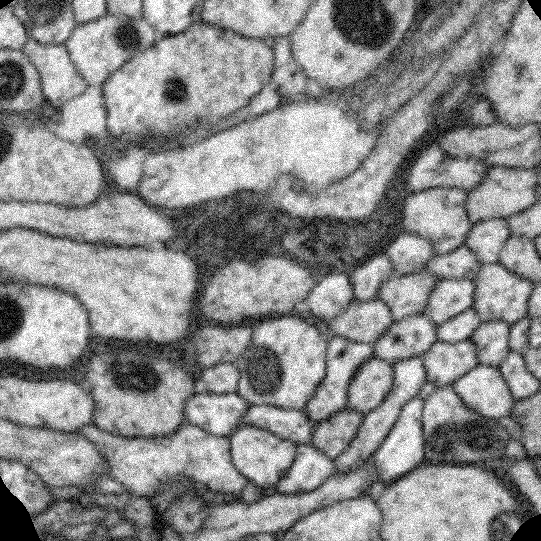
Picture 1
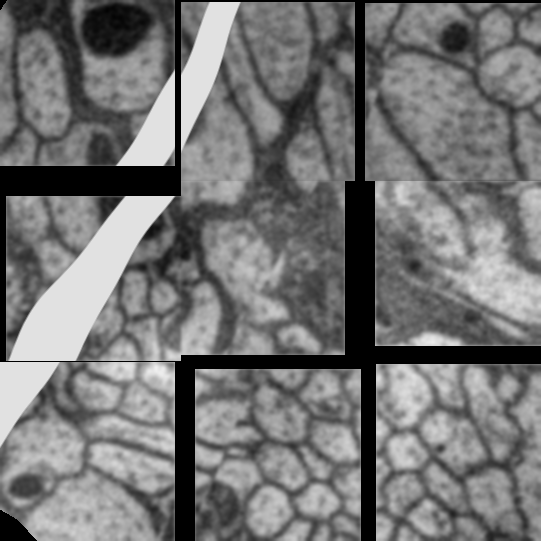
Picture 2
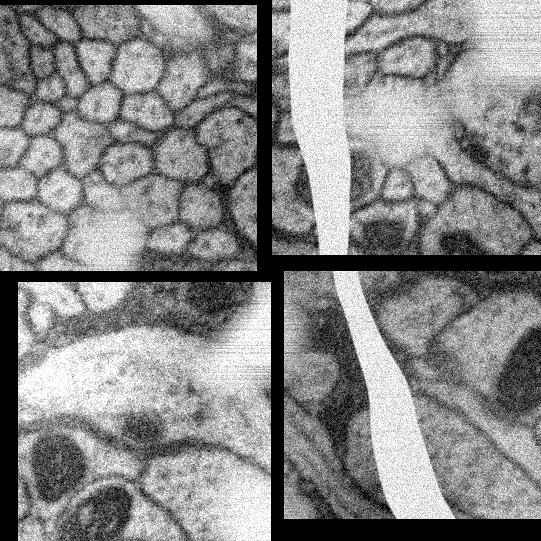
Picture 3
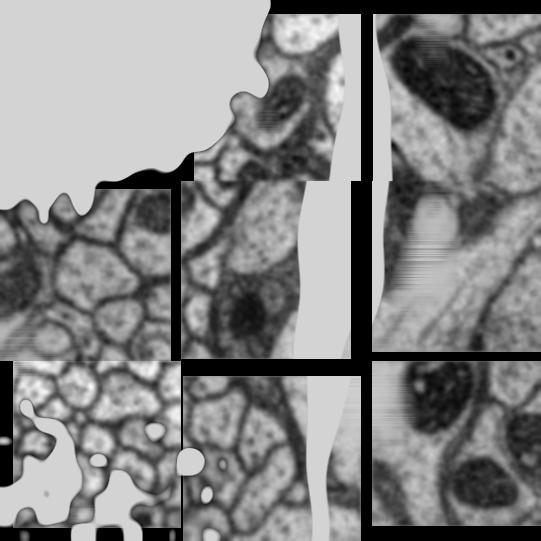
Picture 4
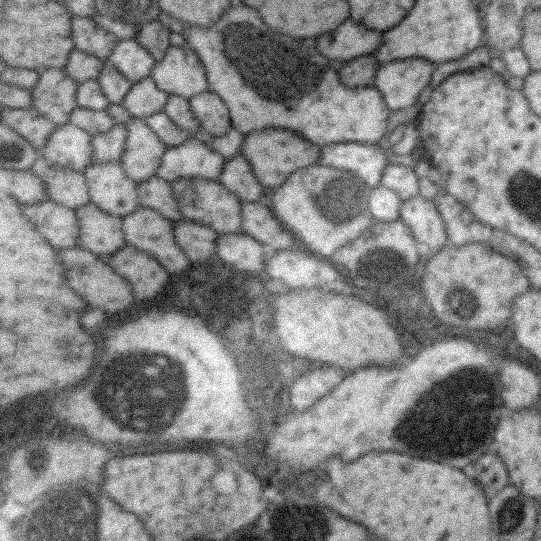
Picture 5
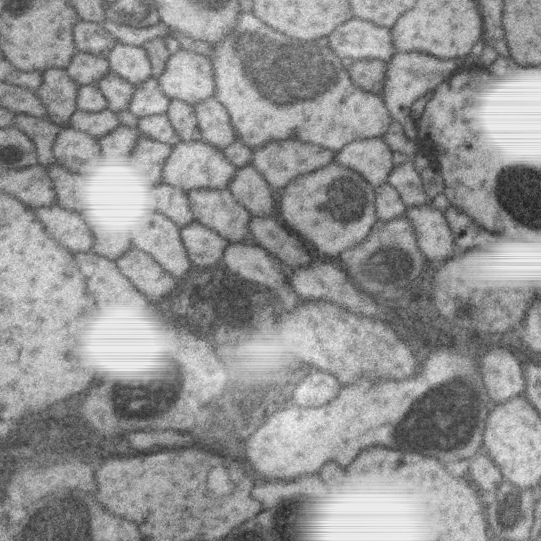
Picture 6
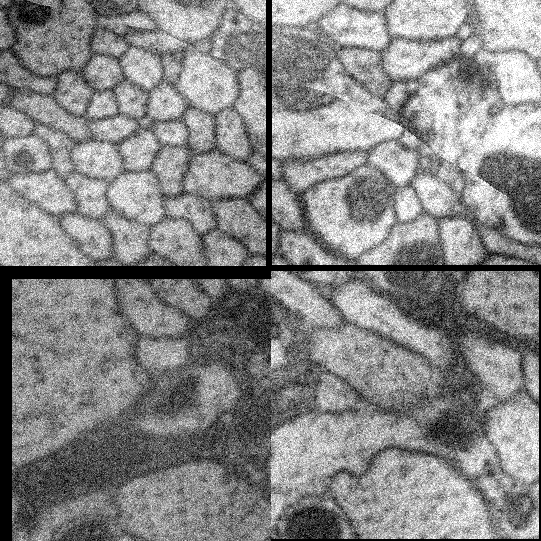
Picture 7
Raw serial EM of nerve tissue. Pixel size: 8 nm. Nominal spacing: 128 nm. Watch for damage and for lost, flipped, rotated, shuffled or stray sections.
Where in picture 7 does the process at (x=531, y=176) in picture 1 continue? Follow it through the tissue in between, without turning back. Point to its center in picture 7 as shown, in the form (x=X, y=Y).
(x=131, y=239)

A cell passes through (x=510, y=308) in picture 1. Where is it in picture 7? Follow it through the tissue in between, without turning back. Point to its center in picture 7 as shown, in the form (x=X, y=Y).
(x=172, y=162)

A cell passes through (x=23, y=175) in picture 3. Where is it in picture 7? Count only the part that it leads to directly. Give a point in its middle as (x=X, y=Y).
(x=91, y=193)

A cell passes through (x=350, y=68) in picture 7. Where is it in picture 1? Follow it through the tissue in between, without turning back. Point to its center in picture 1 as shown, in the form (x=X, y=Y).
(x=331, y=436)

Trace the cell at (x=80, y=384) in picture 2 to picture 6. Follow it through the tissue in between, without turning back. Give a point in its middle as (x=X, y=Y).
(x=411, y=76)

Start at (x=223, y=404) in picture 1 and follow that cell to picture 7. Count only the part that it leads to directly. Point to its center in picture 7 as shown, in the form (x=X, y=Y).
(x=464, y=250)

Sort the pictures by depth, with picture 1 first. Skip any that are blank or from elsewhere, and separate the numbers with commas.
1, 2, 3, 4, 5, 6, 7

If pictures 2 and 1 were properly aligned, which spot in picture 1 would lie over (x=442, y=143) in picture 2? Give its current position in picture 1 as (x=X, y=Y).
(x=207, y=88)

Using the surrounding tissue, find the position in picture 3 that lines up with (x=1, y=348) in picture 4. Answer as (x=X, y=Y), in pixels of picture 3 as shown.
(x=170, y=50)

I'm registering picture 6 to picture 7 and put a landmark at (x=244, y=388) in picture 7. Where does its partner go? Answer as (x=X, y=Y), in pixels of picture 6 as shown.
(x=215, y=372)

